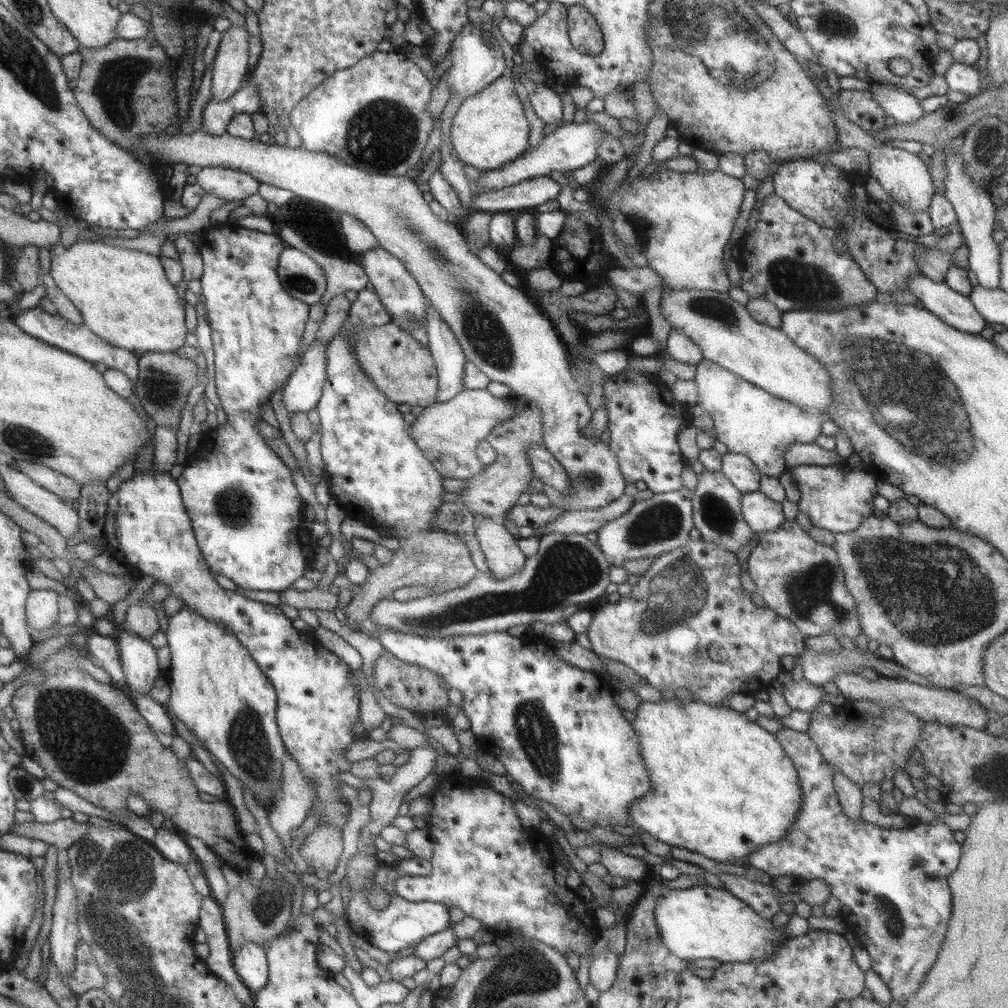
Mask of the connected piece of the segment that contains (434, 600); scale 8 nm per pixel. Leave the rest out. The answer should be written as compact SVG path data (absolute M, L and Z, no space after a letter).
M544 534L538 539L538 549L533 556L526 557L521 571L507 578L493 576L491 571L477 573L467 584L439 594L418 597L406 602L382 599L373 606L369 619L375 625L383 625L401 633L424 637L452 637L465 634L487 634L487 632L519 632L529 622L539 621L553 624L563 617L563 609L568 605L581 607L599 598L609 584L607 573L611 566L599 547L581 534Z

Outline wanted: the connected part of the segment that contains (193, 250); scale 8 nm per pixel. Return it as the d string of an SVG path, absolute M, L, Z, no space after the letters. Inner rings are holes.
M179 232L179 237L175 239L174 247L179 256L178 263L182 267L181 281L175 285L175 292L184 304L184 294L189 280L197 280L202 275L202 258L198 247L193 245L183 233Z

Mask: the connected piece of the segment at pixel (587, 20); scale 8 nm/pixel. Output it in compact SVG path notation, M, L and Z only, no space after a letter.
M581 2L566 8L566 28L568 40L575 51L588 56L603 51L604 41L599 26Z

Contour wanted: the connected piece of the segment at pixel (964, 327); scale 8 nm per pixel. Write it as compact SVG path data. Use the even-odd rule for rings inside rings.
M923 274L909 278L903 286L915 295L927 312L961 332L977 334L987 325L969 297L951 290L944 282L935 282Z

